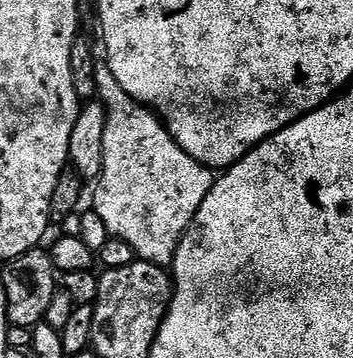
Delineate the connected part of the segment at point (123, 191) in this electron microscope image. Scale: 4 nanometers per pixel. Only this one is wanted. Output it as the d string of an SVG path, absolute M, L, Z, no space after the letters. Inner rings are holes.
M96 65L96 98L106 109L104 168L96 179L92 210L104 220L109 237L132 244L143 262L163 268L174 265L178 245L192 224L204 196L212 192L215 171L192 160L170 135L165 122L150 107L120 88L110 67Z

